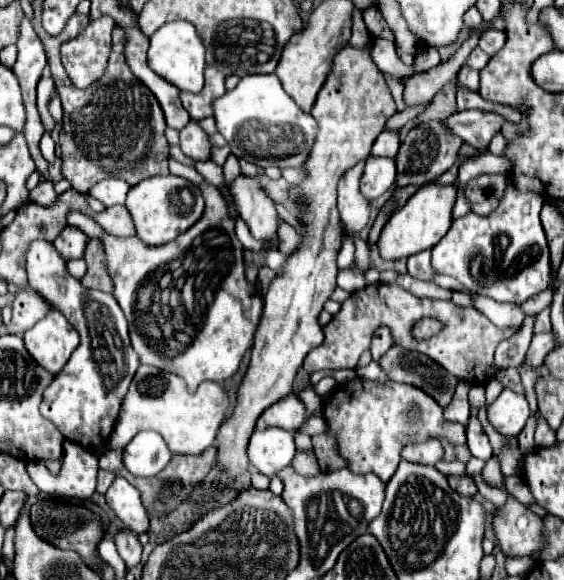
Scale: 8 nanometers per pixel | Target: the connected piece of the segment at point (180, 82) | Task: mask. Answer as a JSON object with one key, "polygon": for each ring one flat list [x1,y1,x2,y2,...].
{"polygon":[[185,20,169,22,167,26,161,26,153,36,151,36,151,46,147,54,149,68,177,86,179,90,189,90,189,92,199,92,203,88,203,70,205,70,205,46,201,38,195,32,195,26]]}

